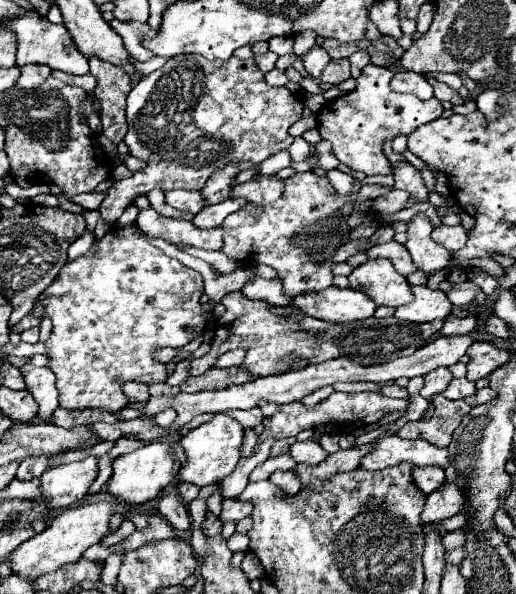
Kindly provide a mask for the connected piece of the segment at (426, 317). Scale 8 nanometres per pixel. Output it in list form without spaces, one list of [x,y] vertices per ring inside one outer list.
[[[420,285],[414,289],[416,299],[408,305],[400,305],[396,309],[396,317],[402,321],[412,323],[428,323],[440,317],[450,315],[452,303],[440,289],[430,289],[426,285]]]

